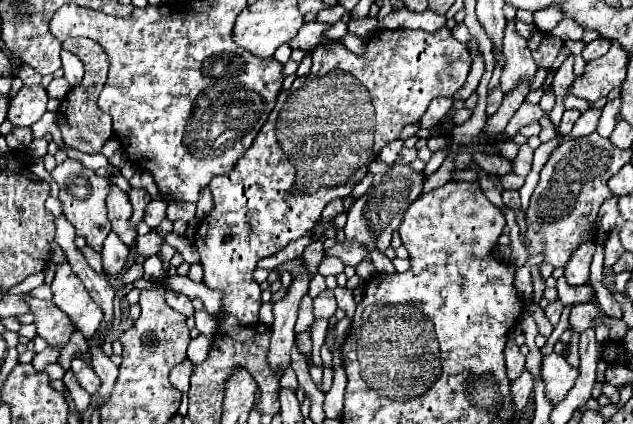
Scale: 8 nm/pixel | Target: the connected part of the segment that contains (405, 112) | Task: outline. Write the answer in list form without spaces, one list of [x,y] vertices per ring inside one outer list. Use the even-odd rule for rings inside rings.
[[[442,27],[436,33],[428,33],[422,29],[416,29],[416,31],[414,29],[396,29],[396,31],[380,29],[370,37],[364,55],[354,55],[340,41],[320,43],[312,51],[312,69],[308,75],[316,77],[316,73],[328,73],[328,69],[352,69],[352,73],[356,73],[356,77],[360,77],[360,81],[368,85],[368,93],[372,93],[372,129],[376,129],[376,149],[372,149],[372,153],[378,155],[384,145],[388,145],[400,135],[404,125],[420,121],[420,117],[426,113],[434,97],[438,95],[452,97],[464,85],[470,73],[470,65],[472,65],[472,57],[470,57],[468,47],[456,41],[448,27]]]

